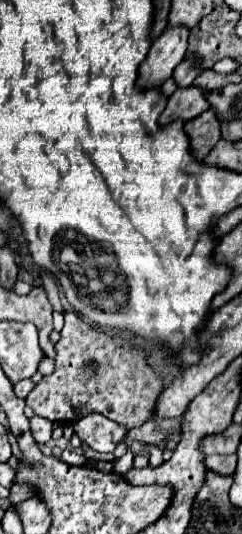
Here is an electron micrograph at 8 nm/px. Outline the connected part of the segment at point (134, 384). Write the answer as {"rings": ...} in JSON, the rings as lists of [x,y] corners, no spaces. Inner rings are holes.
{"rings":[[[65,312],[65,326],[55,344],[55,352],[55,372],[43,376],[27,396],[27,406],[31,406],[37,416],[51,422],[71,422],[73,410],[83,406],[87,412],[101,412],[127,428],[141,426],[153,416],[161,380],[153,374],[145,356],[135,346],[127,346],[119,338],[97,332],[89,324],[79,324],[79,318],[73,312]],[[91,360],[99,364],[99,370],[85,372],[83,366]]]}

